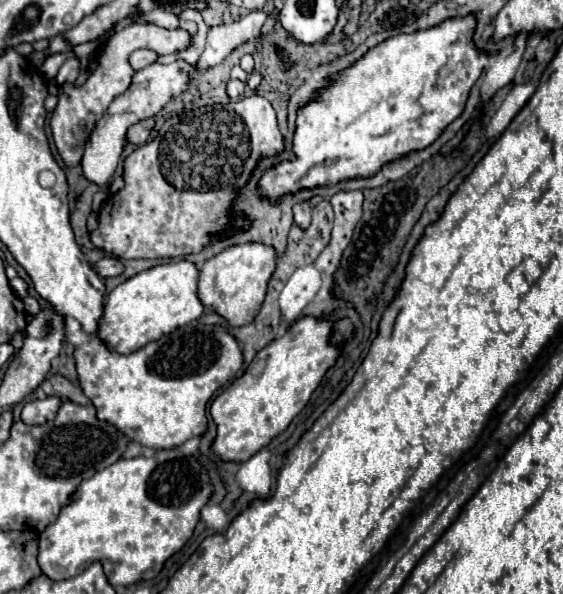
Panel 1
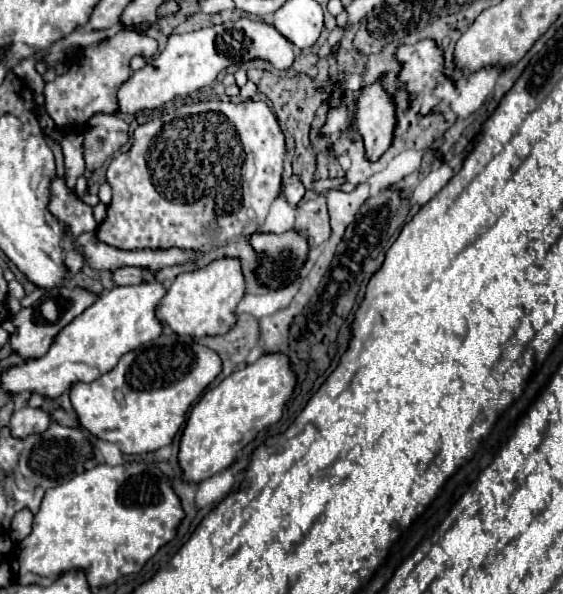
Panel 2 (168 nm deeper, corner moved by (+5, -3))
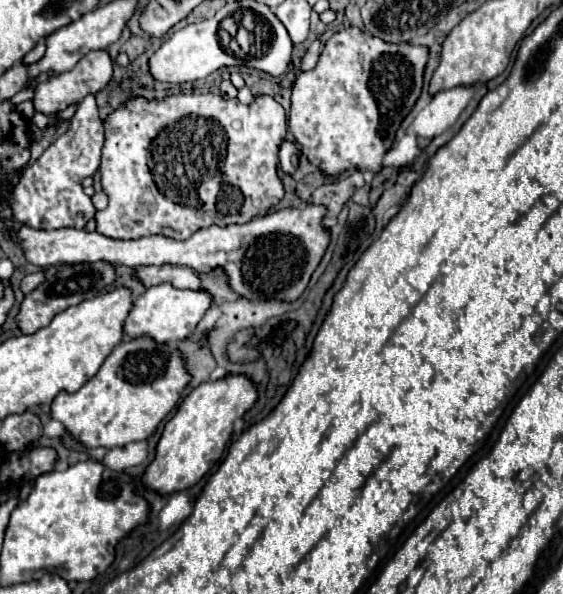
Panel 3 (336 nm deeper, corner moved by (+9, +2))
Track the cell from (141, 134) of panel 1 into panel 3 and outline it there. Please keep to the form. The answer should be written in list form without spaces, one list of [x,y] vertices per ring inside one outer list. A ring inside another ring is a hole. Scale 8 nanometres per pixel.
[[[89,94],[81,100],[69,130],[59,136],[29,168],[21,172],[9,202],[13,220],[31,228],[57,230],[57,228],[85,228],[95,216],[91,198],[83,192],[83,178],[93,176],[99,168],[103,148],[103,122],[97,114],[95,96]]]

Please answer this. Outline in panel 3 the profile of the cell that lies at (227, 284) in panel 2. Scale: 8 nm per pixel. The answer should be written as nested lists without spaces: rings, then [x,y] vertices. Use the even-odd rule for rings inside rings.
[[[159,284],[151,286],[145,290],[143,296],[139,296],[133,302],[133,308],[129,310],[129,316],[123,324],[123,336],[127,338],[139,338],[147,336],[155,344],[171,344],[171,342],[181,342],[189,338],[207,312],[207,308],[213,304],[211,296],[203,290],[191,292],[191,290],[175,290],[171,284]]]

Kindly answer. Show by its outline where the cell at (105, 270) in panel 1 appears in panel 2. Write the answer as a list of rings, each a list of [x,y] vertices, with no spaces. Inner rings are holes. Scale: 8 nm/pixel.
[[[119,267],[113,271],[115,285],[137,285],[145,277],[149,277],[149,273],[141,273],[141,269],[137,267]]]

